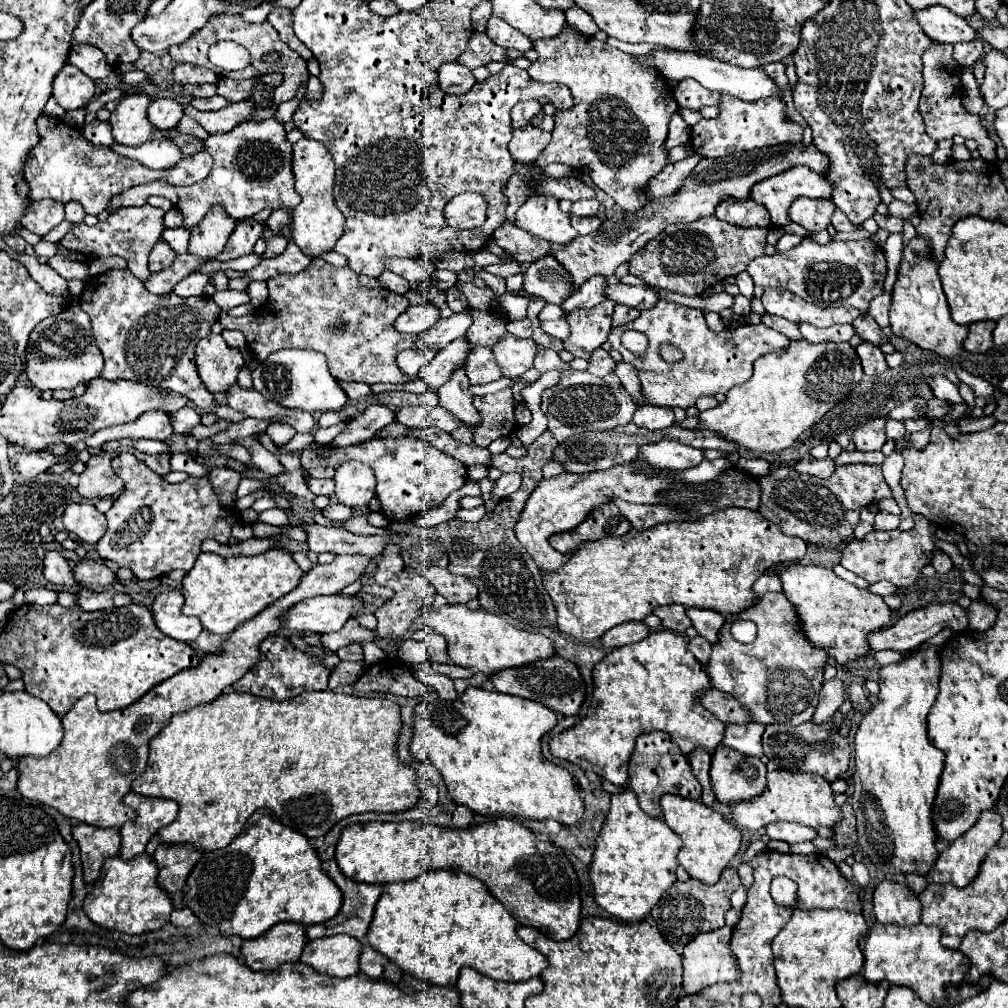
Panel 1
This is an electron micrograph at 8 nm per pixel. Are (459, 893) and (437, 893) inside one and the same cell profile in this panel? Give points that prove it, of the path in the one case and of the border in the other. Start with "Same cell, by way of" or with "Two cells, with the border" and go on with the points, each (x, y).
Same cell, by way of (446, 898)

